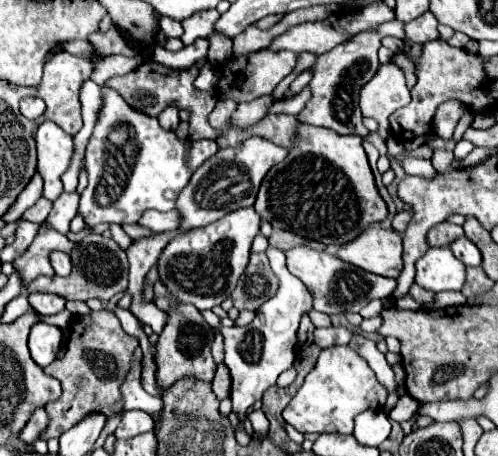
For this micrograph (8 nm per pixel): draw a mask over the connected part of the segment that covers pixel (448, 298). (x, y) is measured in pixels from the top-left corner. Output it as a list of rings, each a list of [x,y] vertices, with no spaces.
[[[444,291],[444,293],[436,293],[436,303],[434,305],[424,305],[424,307],[450,307],[450,305],[464,305],[466,297],[460,291]]]

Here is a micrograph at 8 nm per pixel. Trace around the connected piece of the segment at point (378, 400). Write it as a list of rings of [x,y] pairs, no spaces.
[[[348,345],[322,349],[314,369],[306,375],[304,385],[284,409],[282,417],[300,433],[352,433],[354,417],[368,409],[382,409],[386,389],[376,381],[368,363]]]

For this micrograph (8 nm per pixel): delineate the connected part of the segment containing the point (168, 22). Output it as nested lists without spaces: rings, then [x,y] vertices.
[[[160,17],[160,33],[164,37],[180,37],[182,25],[180,25],[180,21],[176,21],[172,17]]]

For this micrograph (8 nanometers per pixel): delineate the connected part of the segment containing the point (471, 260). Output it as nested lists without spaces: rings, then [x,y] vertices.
[[[458,237],[456,241],[450,243],[450,249],[452,249],[454,257],[460,259],[464,265],[480,267],[480,251],[478,251],[478,247],[474,243],[470,243],[470,239]]]

